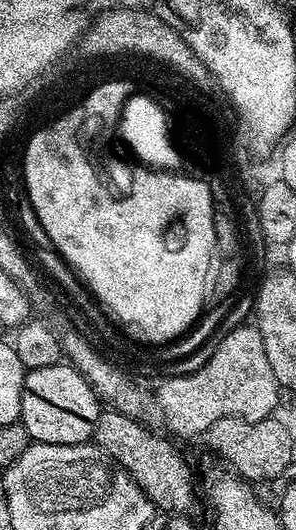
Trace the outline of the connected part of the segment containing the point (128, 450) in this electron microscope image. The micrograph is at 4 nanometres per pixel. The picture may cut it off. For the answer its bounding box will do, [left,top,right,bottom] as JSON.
[95,410,197,513]

